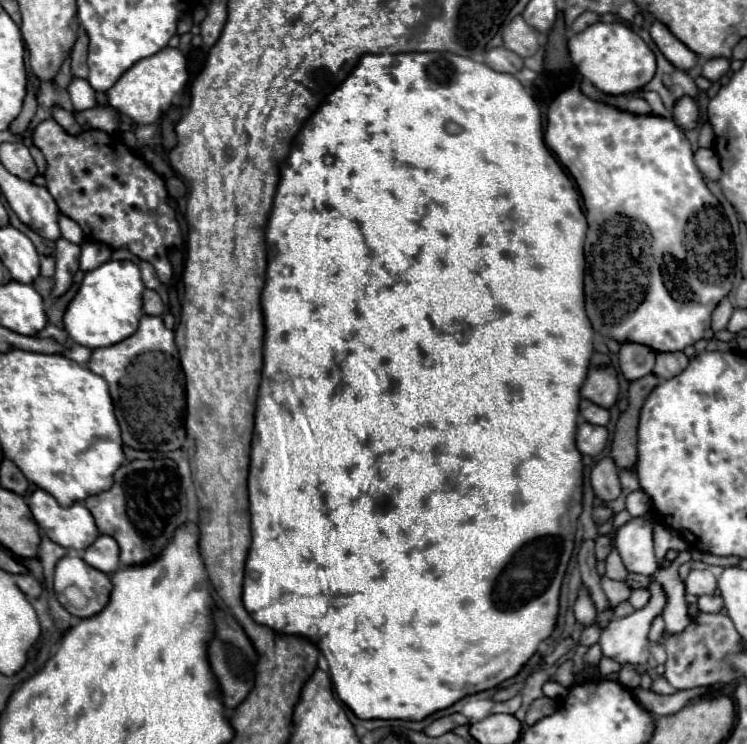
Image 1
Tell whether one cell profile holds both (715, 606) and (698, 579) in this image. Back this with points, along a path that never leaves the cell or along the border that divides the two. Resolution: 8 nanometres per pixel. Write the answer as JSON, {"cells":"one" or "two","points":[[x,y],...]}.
{"cells":"two","points":[[695,598],[704,595],[714,595],[717,593]]}

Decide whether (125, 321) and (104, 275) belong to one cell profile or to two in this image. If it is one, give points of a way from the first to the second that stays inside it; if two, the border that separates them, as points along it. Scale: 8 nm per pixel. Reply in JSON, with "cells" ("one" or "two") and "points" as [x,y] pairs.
{"cells":"one","points":[[118,306]]}

